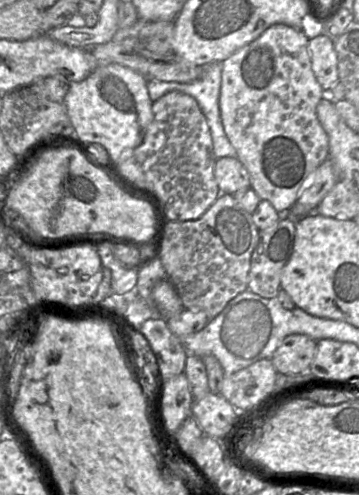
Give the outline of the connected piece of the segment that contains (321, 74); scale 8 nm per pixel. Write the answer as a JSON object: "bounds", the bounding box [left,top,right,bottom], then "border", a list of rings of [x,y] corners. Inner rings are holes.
{"bounds":[308,34,338,91],"border":[[[320,34],[308,41],[312,71],[325,91],[338,82],[338,58],[333,41],[326,35]]]}

